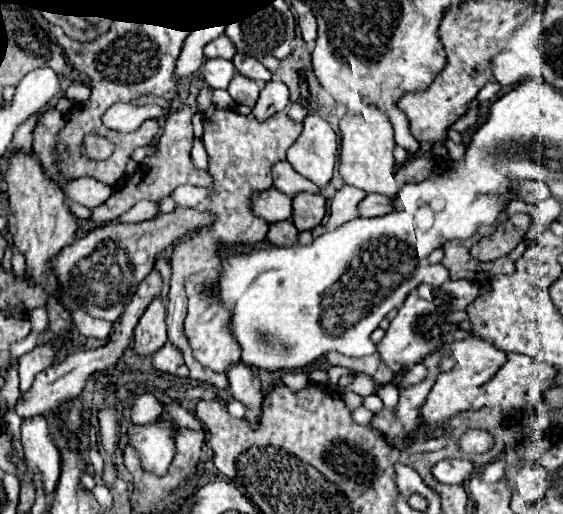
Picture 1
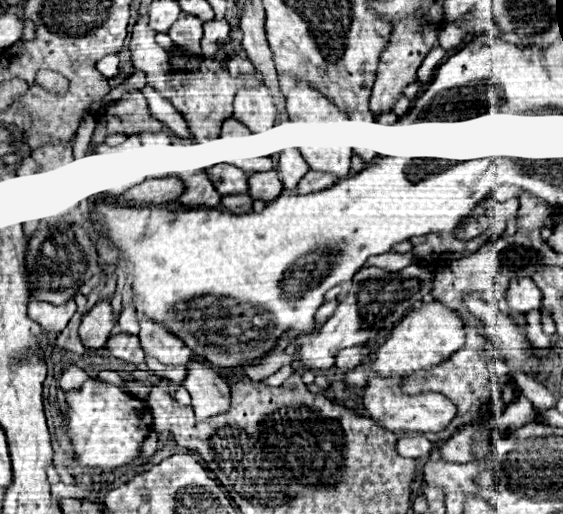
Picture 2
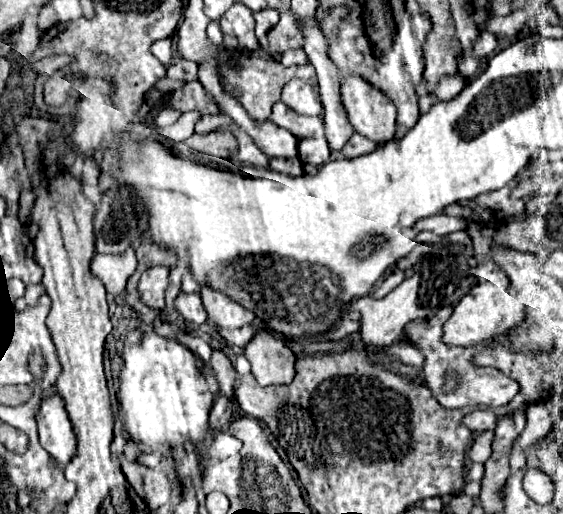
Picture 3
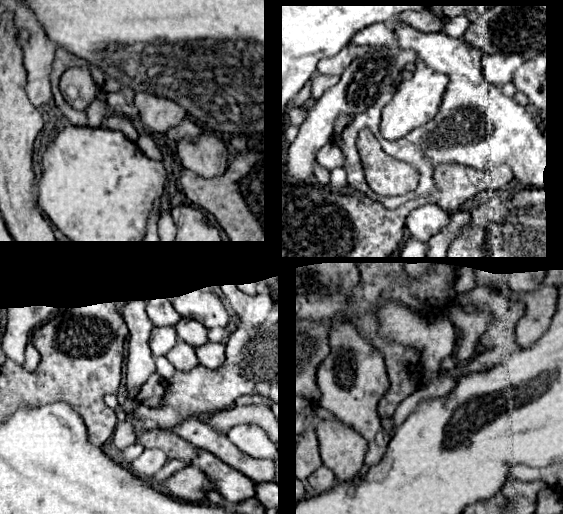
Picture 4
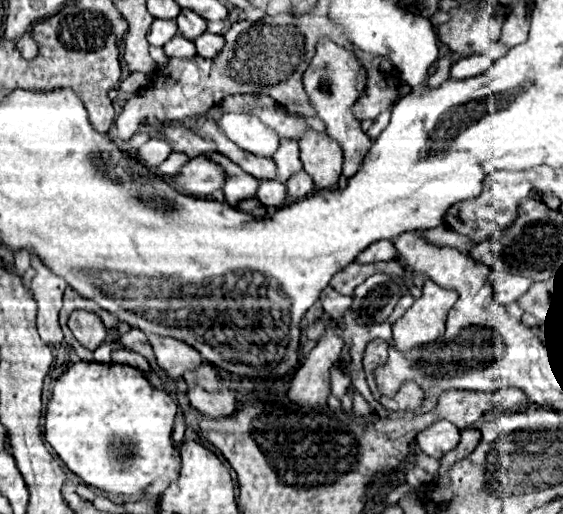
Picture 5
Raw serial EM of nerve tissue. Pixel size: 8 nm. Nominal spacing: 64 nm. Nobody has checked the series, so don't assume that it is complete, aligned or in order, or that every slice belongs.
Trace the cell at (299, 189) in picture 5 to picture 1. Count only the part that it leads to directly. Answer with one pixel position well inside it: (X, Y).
(375, 205)

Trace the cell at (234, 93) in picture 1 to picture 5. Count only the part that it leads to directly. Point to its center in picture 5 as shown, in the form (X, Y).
(178, 48)

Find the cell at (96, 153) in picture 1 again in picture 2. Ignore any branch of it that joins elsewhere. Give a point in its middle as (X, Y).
(49, 81)

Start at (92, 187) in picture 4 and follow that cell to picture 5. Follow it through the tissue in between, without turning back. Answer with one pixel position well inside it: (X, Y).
(105, 422)

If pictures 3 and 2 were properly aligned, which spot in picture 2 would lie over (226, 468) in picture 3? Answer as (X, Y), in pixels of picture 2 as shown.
(166, 499)

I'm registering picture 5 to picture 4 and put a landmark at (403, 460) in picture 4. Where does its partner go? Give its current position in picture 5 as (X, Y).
(383, 164)

